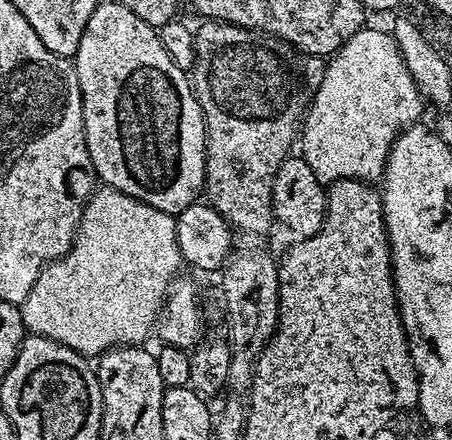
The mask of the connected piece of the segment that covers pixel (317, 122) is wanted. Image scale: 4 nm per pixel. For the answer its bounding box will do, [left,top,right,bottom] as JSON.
[299,25,426,185]

